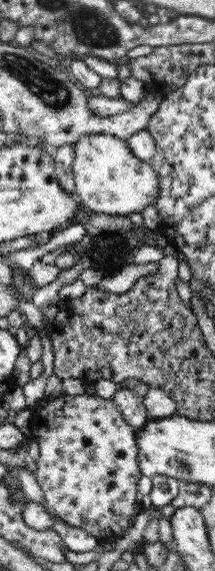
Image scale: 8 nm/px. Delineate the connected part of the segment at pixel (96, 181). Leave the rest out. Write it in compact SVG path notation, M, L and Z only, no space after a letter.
M85 134L73 147L74 192L85 209L111 216L129 216L133 212L141 214L147 206L155 205L159 192L157 172L149 162L139 160L126 141L109 134Z

